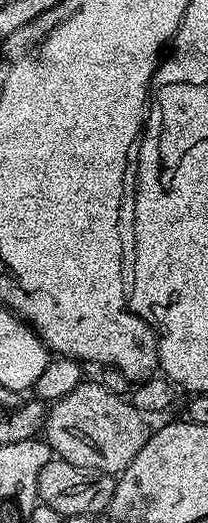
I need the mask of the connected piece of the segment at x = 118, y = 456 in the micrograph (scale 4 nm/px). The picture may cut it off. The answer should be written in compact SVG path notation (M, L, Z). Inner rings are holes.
M83 380L48 407L43 438L60 461L117 476L139 456L147 437L145 422L146 415L136 410L132 401L101 386L100 381Z

